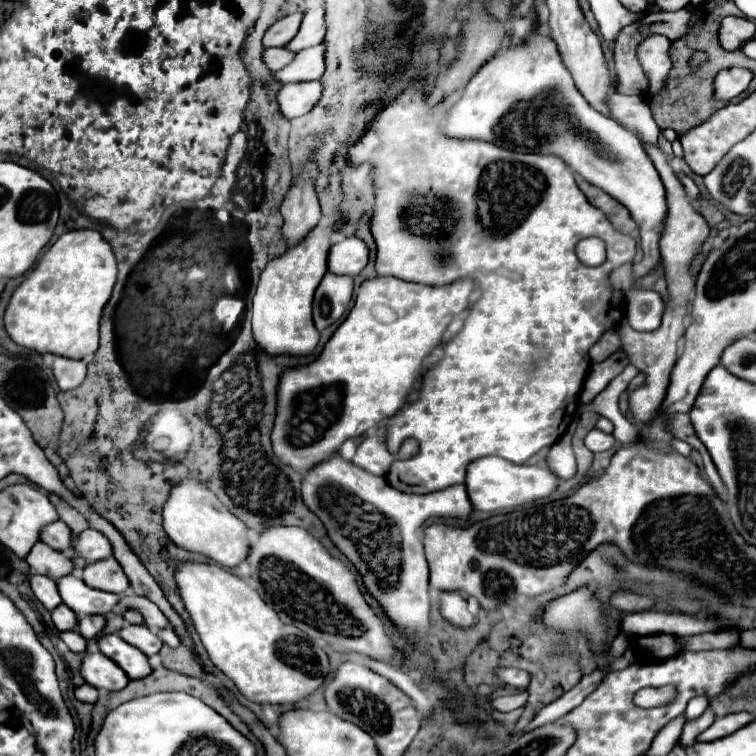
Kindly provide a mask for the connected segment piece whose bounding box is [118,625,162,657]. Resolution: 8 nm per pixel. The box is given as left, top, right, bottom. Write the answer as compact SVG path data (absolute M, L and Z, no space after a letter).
M126 625L120 633L118 633L126 643L138 647L144 655L156 655L162 647L162 641L158 635L154 635L146 625Z

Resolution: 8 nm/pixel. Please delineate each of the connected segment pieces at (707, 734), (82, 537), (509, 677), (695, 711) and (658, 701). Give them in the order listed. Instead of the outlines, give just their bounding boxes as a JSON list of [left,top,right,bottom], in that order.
[[696,713,754,741],[74,529,112,563],[498,669,530,689],[684,697,708,719],[634,687,676,708]]

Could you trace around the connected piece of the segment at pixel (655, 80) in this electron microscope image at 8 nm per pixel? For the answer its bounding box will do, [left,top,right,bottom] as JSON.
[638,35,670,93]

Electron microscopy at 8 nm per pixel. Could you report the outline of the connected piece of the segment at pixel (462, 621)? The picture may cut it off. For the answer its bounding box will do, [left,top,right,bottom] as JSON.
[440,593,476,629]

